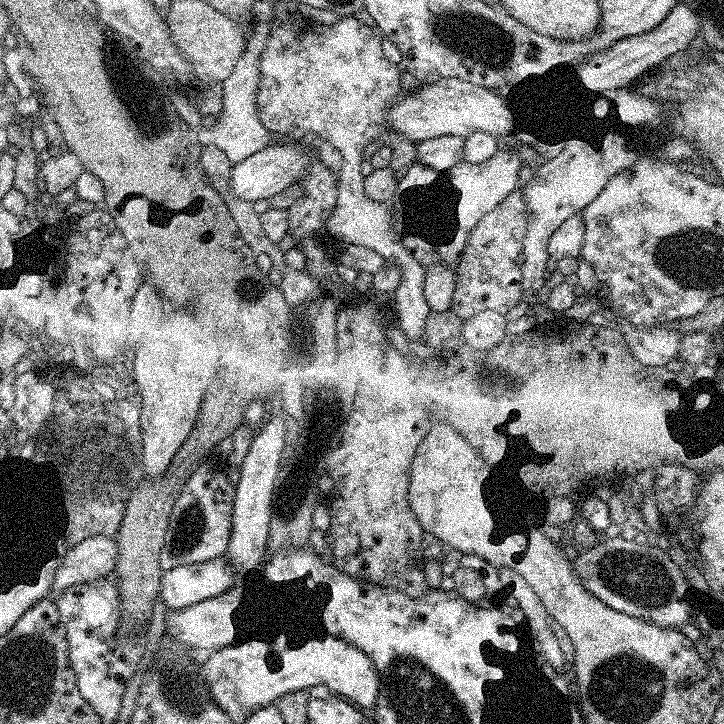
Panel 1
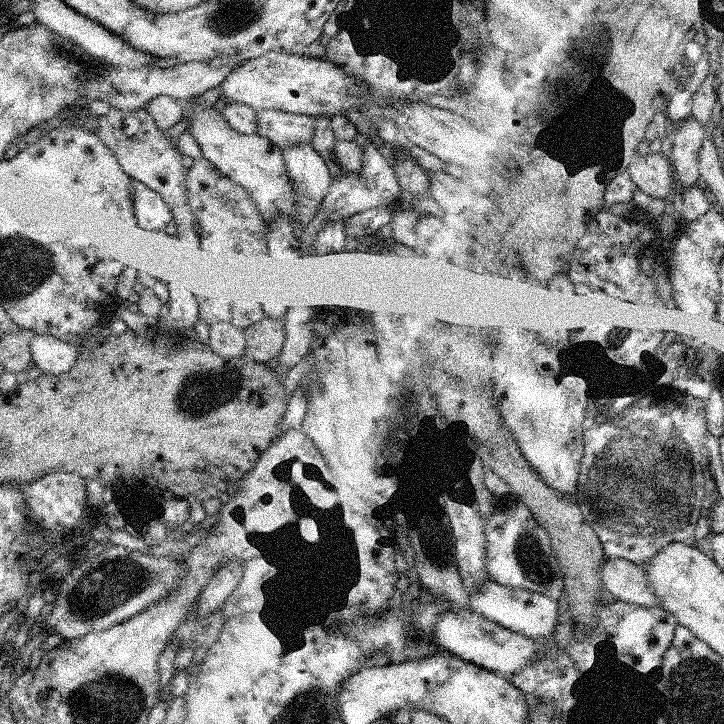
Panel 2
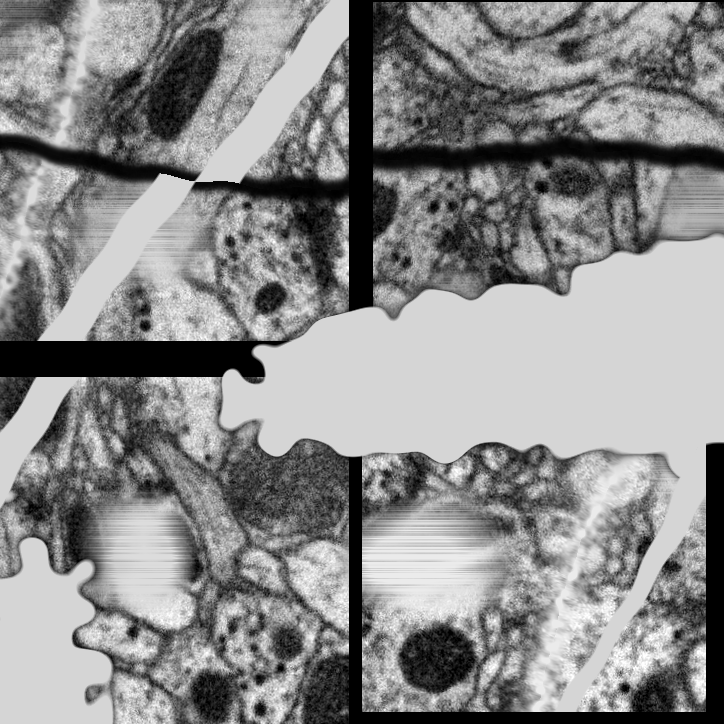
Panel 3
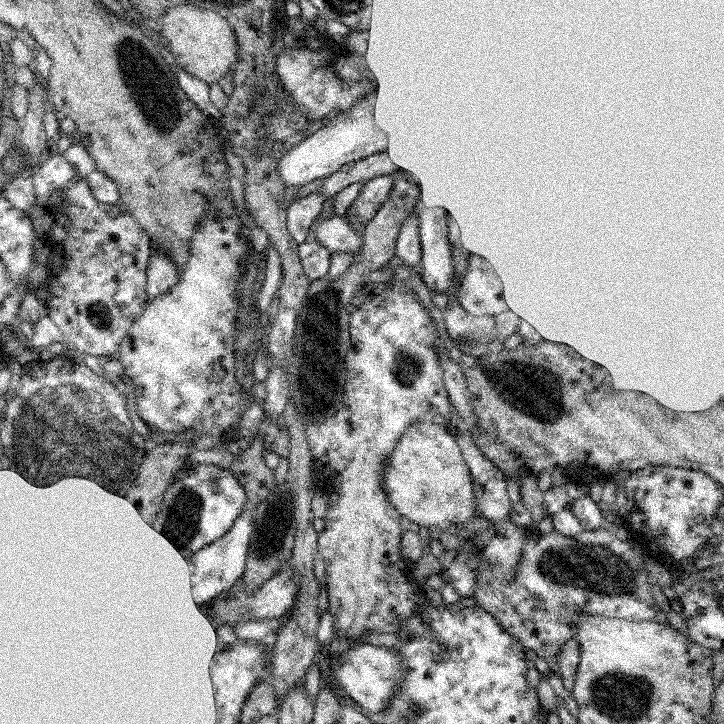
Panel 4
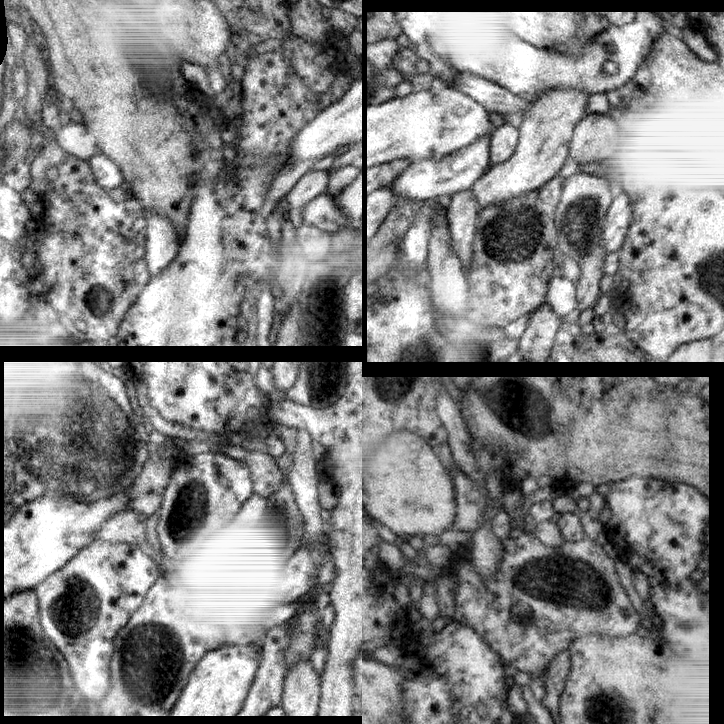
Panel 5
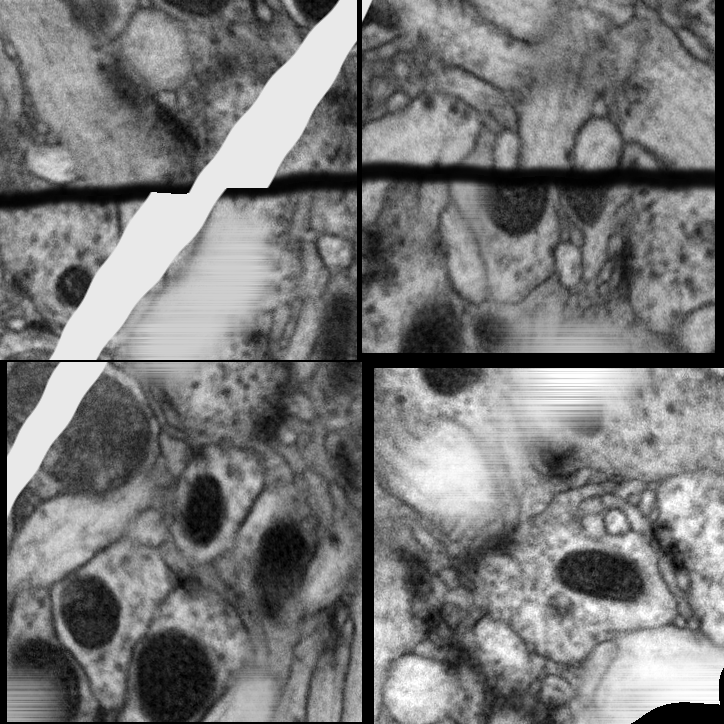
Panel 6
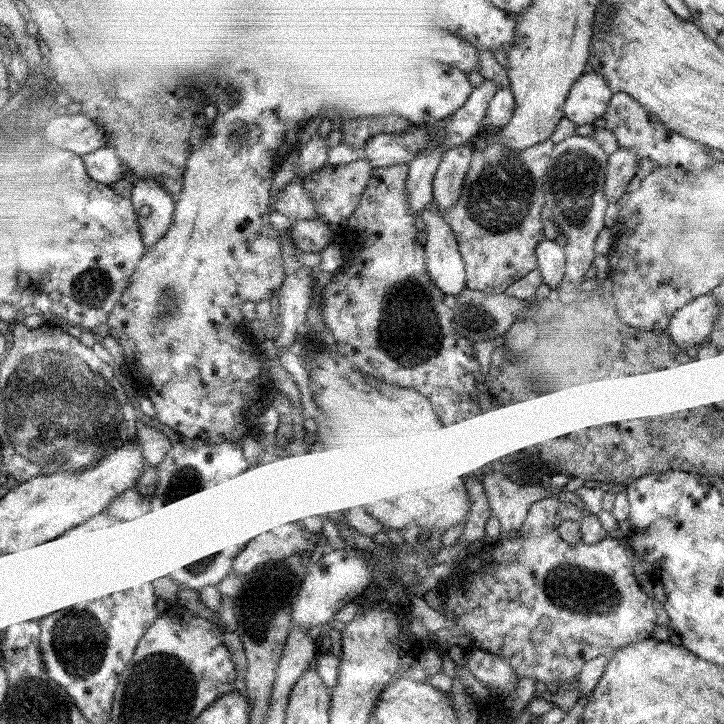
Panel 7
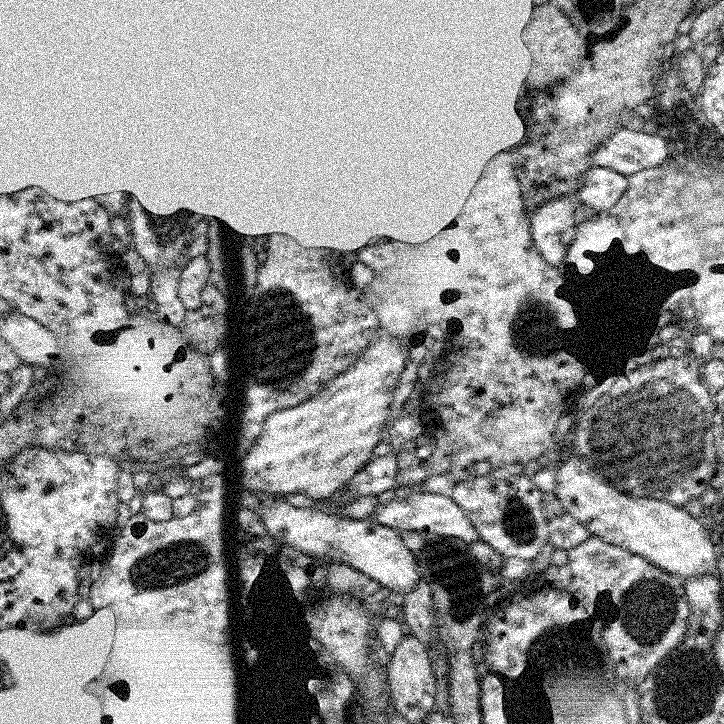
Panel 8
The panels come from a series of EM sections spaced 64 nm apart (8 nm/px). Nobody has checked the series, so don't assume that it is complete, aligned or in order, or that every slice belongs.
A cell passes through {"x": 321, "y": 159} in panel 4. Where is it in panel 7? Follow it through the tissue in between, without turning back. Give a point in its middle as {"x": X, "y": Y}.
{"x": 425, "y": 91}

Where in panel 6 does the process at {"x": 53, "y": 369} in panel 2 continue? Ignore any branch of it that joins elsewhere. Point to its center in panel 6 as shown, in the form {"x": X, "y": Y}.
{"x": 704, "y": 331}

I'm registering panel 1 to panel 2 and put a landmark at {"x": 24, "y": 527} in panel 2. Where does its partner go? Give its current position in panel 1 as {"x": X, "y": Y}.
{"x": 712, "y": 518}

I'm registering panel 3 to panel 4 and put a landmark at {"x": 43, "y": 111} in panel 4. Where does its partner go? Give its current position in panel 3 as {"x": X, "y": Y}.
{"x": 317, "y": 134}

